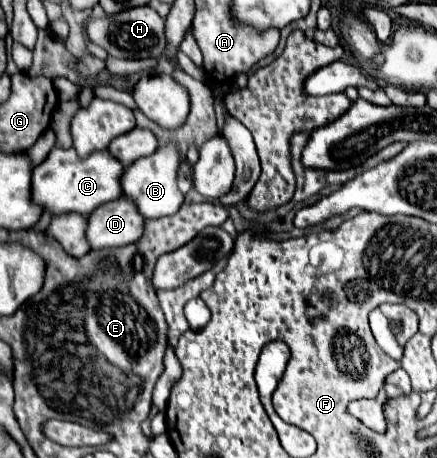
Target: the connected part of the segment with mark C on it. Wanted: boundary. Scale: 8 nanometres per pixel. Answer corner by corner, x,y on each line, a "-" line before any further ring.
55,147
51,149
49,157
33,171
33,199
53,215
73,211
89,217
91,211
95,211
95,207
115,201
123,195
121,189
123,171
125,167
121,165
121,161
115,159
109,151
93,151
89,153
89,157
81,159
73,147
71,149

